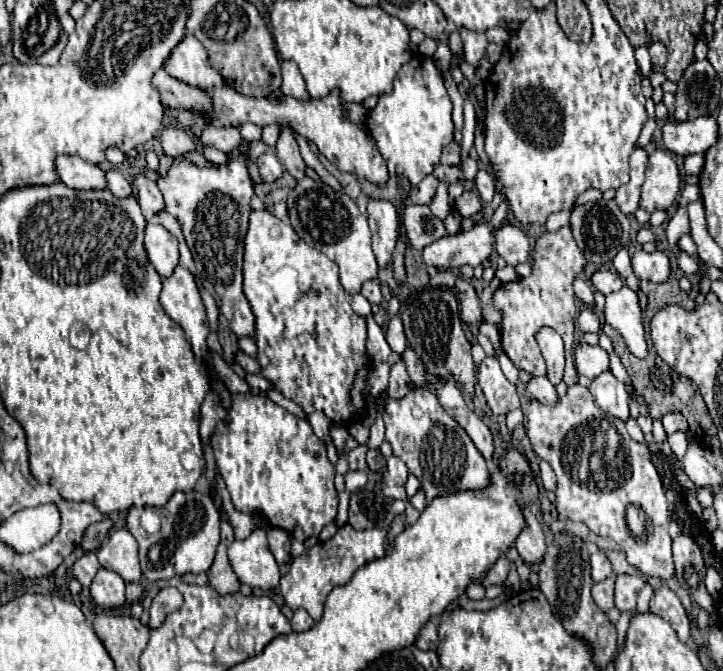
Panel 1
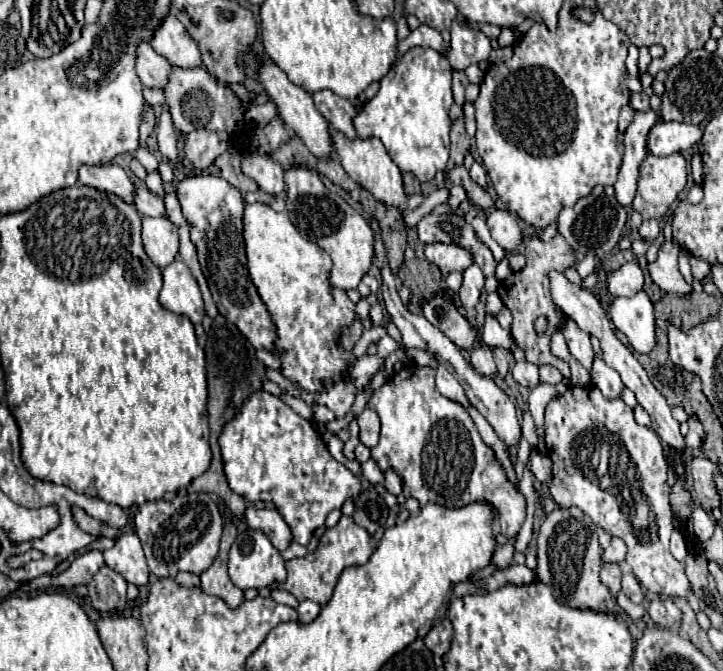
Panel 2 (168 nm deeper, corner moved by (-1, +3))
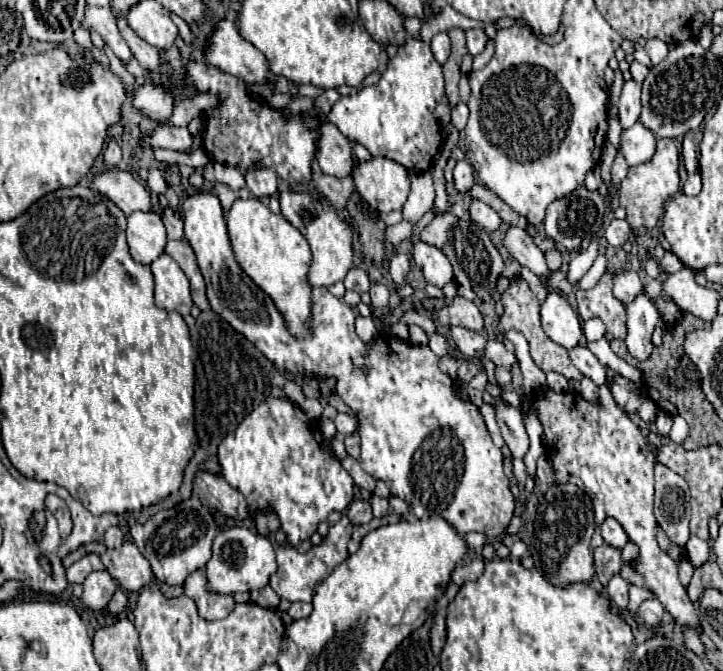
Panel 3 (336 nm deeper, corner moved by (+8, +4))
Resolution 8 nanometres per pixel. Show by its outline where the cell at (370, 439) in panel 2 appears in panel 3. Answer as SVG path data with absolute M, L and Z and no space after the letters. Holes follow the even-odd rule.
M337 414L335 418L335 426L337 426L337 432L347 436L347 434L353 434L357 430L357 422L349 416L349 414Z

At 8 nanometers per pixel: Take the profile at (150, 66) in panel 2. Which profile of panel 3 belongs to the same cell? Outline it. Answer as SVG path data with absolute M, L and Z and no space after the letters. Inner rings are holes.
M87 6L85 8L85 18L83 18L81 24L89 32L95 30L97 34L101 34L101 38L111 46L111 50L115 52L117 58L121 58L121 60L129 60L131 58L131 50L127 48L127 42L119 34L119 28L115 24L115 16L113 16L111 8Z

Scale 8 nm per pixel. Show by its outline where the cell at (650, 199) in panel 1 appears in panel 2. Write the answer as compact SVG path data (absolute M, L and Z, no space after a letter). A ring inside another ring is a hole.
M680 153L668 157L650 155L640 173L642 179L632 207L644 219L662 219L686 185L686 161Z

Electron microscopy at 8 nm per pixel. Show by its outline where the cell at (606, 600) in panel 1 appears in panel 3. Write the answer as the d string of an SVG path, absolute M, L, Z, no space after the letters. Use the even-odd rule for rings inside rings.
M601 544L599 548L595 548L593 552L593 560L595 560L595 576L599 578L599 582L603 586L607 586L607 582L619 574L621 568L621 558L619 558L621 550L619 548L611 548L609 544Z

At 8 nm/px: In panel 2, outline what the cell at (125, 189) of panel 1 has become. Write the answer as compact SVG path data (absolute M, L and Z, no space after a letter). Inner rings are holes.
M134 183L136 189L136 201L134 207L140 211L140 215L148 215L148 217L162 217L164 215L164 203L160 195L154 195L146 185L138 185Z

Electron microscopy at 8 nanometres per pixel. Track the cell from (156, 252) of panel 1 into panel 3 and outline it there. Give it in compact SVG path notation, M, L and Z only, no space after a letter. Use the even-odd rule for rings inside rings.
M133 212L127 216L127 246L135 262L151 264L165 250L167 234L155 212Z

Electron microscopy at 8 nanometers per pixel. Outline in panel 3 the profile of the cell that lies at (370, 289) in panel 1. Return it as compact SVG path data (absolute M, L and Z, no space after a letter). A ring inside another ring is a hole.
M351 268L351 272L345 276L345 288L355 290L359 294L369 292L369 278L367 272L361 268Z

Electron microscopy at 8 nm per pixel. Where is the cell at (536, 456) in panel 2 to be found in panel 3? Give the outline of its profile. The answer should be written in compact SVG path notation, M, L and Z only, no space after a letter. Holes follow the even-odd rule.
M483 394L483 402L495 404L497 422L499 422L505 444L509 446L513 458L523 458L527 454L527 450L529 450L529 436L527 436L525 426L523 426L521 410L513 408L513 406L505 406L505 404L493 400L491 394Z

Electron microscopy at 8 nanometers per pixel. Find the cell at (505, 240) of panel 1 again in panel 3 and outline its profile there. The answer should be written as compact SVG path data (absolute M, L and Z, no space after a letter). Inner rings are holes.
M471 198L471 204L469 204L469 214L471 214L471 220L475 222L475 224L479 224L481 228L485 228L485 230L497 230L499 226L501 226L501 218L497 216L497 212L491 208L491 206L487 206L485 202L481 202L481 200L477 200L477 198Z

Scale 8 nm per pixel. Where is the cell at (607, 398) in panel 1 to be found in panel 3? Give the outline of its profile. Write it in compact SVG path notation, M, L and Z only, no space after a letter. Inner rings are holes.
M575 346L575 348L567 350L567 352L569 352L571 362L575 364L575 368L577 368L583 376L591 378L597 386L601 386L601 384L607 382L605 366L593 356L593 352L591 352L589 348L585 348L585 346Z

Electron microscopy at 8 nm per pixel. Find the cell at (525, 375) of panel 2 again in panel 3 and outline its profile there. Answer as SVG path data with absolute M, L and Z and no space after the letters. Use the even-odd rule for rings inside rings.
M489 338L489 340L487 340L485 356L487 356L489 360L493 360L495 366L505 366L505 368L511 368L511 366L517 362L515 354L513 354L513 352L507 352L505 346L503 346L503 342L499 342L499 340L495 340L495 338Z

